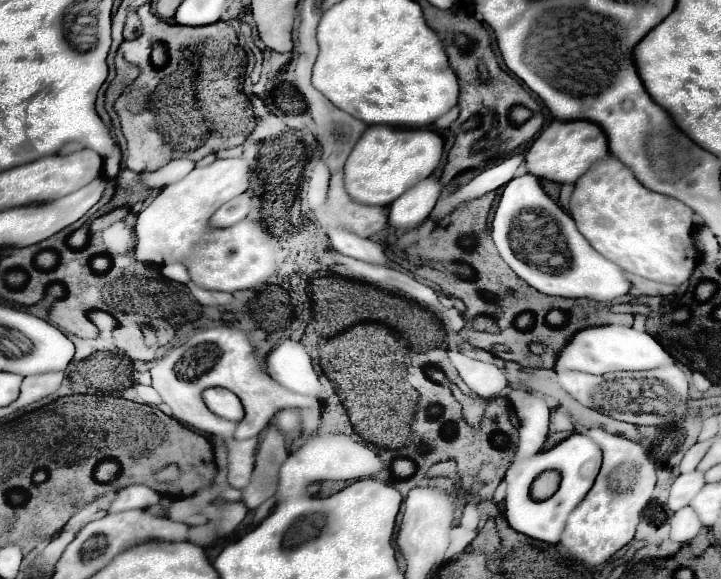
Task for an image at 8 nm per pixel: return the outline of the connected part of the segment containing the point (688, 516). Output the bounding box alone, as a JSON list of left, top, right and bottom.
[670,506,704,544]

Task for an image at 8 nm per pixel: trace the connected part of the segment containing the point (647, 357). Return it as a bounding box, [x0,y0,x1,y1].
[556,326,674,376]

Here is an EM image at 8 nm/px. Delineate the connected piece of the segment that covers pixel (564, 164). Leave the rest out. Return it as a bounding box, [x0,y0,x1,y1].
[526,120,608,184]

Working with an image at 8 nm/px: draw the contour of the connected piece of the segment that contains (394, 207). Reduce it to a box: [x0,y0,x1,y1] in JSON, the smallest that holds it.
[388,178,442,232]

